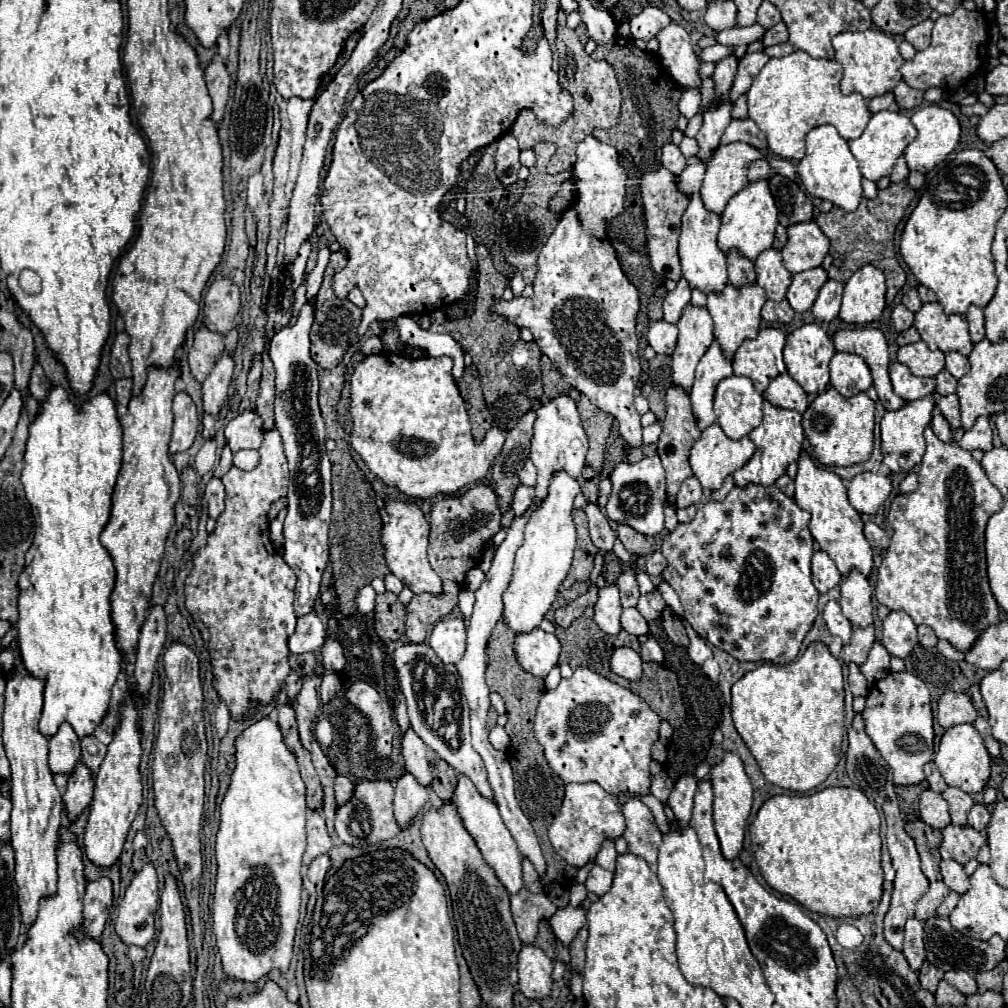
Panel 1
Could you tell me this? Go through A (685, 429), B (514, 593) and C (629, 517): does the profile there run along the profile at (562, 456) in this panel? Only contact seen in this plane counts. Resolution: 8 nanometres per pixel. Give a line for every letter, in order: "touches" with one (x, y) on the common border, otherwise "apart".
A: apart
B: touches (550, 479)
C: apart

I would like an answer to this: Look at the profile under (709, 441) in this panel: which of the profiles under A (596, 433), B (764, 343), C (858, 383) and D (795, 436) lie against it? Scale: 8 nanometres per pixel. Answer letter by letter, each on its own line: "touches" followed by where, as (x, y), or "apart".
A: apart
B: apart
C: apart
D: touches (750, 457)

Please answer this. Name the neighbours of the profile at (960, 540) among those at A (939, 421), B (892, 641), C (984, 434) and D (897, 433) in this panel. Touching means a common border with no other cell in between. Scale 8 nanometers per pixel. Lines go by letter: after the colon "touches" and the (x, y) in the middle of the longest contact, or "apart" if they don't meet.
A: touches (938, 437)
B: touches (906, 613)
C: touches (963, 447)
D: touches (925, 448)

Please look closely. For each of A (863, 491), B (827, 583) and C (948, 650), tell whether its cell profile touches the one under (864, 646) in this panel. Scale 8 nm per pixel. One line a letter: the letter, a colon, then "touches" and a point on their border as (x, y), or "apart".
A: apart
B: apart
C: apart

